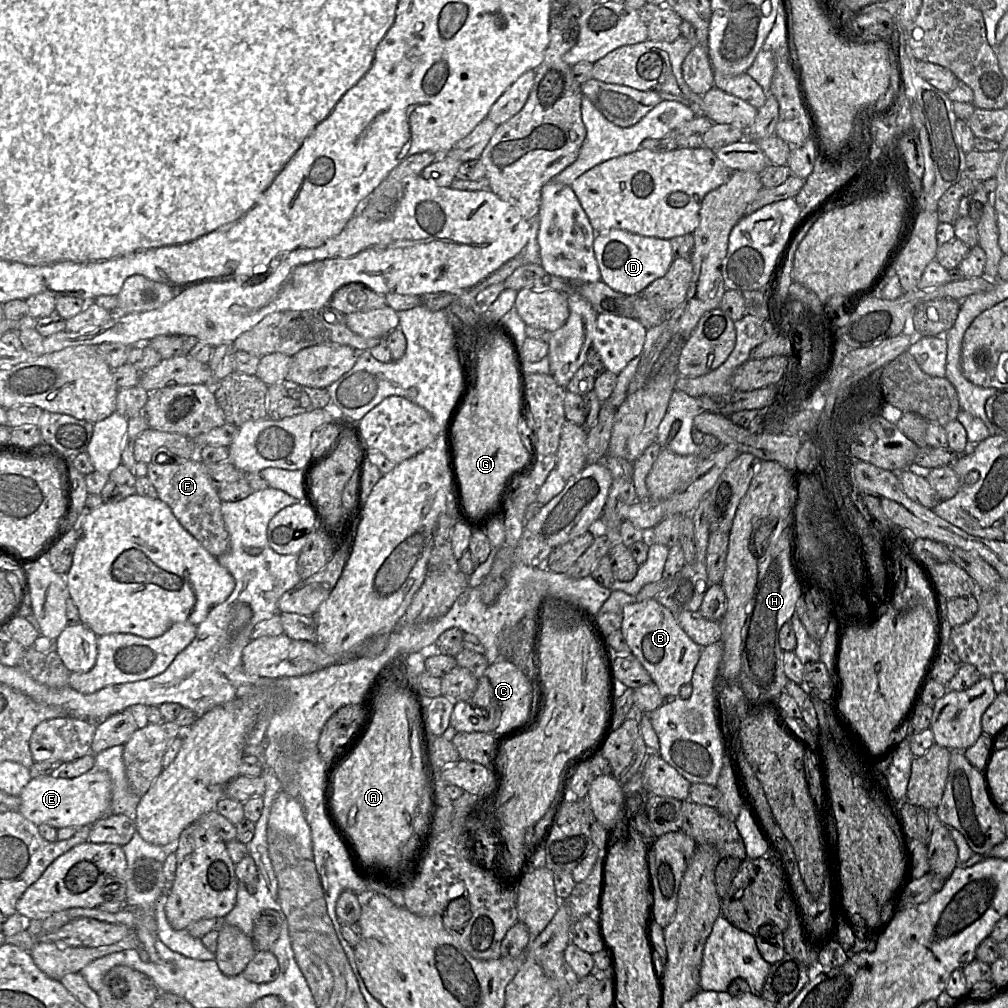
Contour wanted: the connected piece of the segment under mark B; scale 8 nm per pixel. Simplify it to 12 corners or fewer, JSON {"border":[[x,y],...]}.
{"border":[[655,599],[627,604],[620,631],[665,700],[702,648]]}

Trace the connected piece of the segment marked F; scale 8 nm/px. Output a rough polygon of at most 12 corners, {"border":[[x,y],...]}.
{"border":[[198,457],[156,458],[158,498],[214,557],[230,551],[222,501]]}

